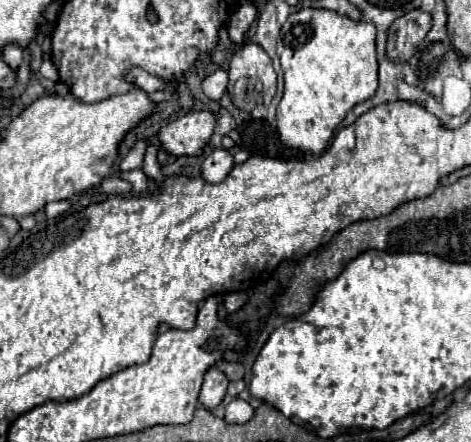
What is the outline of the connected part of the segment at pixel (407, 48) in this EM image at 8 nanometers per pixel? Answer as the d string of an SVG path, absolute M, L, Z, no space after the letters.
M413 9L403 17L395 19L389 27L389 41L387 41L387 57L407 61L417 51L417 45L425 39L431 29L431 13L421 9Z

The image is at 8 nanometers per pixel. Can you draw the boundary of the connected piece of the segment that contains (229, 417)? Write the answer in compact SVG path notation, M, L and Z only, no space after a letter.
M235 397L235 399L227 405L227 409L225 409L225 421L227 421L227 423L245 423L245 421L249 421L251 417L253 417L251 405L249 405L247 401L239 399L239 397Z

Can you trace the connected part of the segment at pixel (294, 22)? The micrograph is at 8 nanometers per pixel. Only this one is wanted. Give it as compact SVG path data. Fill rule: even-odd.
M301 9L281 27L277 55L285 75L285 93L277 107L277 131L285 145L321 155L345 115L359 103L371 99L379 87L379 63L375 53L375 25L353 21L329 9Z

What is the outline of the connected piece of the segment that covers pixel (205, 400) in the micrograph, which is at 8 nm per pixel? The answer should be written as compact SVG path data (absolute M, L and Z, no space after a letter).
M215 365L209 367L207 373L205 373L205 379L203 379L203 387L201 387L201 393L199 393L199 401L207 409L215 409L223 401L223 397L225 397L227 383L229 383L229 379L225 377L225 373L221 373Z

